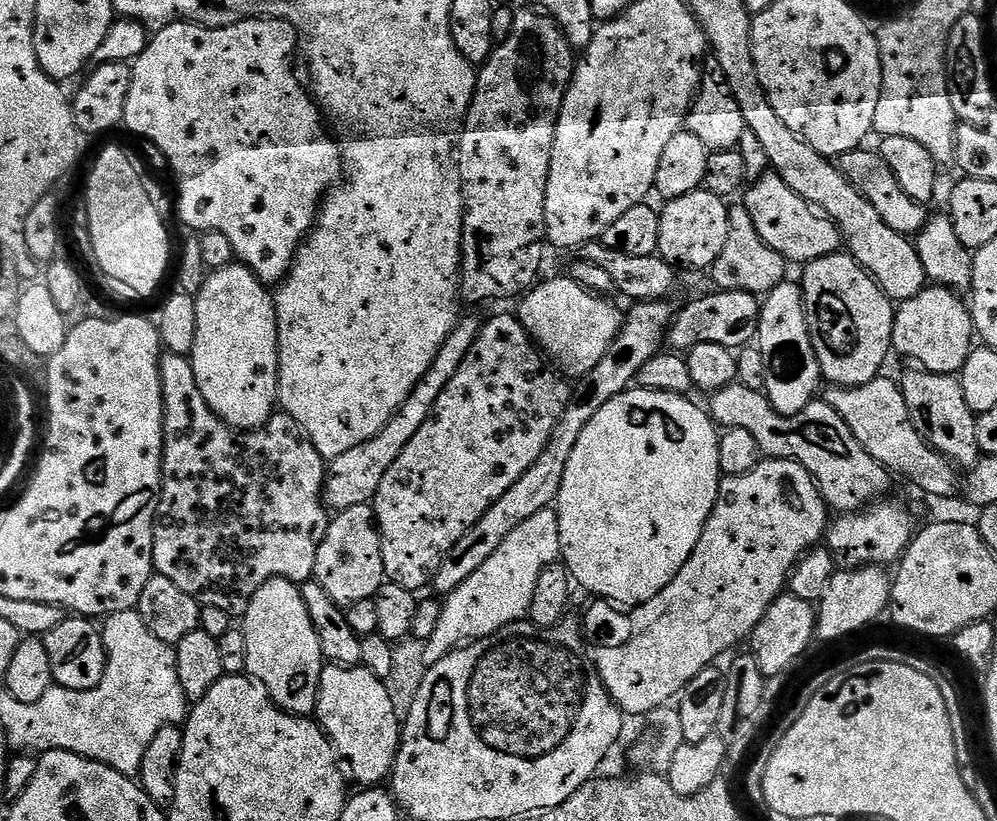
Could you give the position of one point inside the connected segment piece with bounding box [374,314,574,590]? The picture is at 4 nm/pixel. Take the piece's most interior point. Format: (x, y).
(494, 419)

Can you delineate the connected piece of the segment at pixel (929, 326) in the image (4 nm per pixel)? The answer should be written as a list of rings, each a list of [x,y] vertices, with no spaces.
[[[928,286],[914,298],[899,301],[892,331],[892,347],[904,356],[913,356],[928,372],[956,374],[968,361],[974,347],[972,309],[947,286]]]

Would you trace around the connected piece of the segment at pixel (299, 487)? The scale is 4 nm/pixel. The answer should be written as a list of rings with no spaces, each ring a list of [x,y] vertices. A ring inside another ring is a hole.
[[[168,354],[161,359],[160,376],[164,386],[164,490],[160,502],[159,515],[162,523],[156,529],[156,545],[154,546],[154,568],[159,575],[174,578],[178,586],[200,592],[229,592],[232,596],[251,598],[259,588],[274,578],[283,576],[285,580],[305,582],[312,580],[316,571],[318,550],[328,532],[330,512],[326,507],[326,457],[316,449],[316,444],[308,437],[308,431],[298,421],[287,414],[274,414],[255,430],[237,430],[212,407],[200,387],[200,380],[191,359],[184,354]]]

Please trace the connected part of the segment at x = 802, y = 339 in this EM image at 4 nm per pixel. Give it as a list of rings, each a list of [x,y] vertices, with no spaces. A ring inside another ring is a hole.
[[[799,279],[781,280],[774,290],[763,297],[758,329],[759,347],[772,352],[772,380],[766,387],[766,395],[772,405],[786,416],[803,410],[817,395],[822,385],[820,354],[810,323],[810,308],[806,303],[804,285]]]

